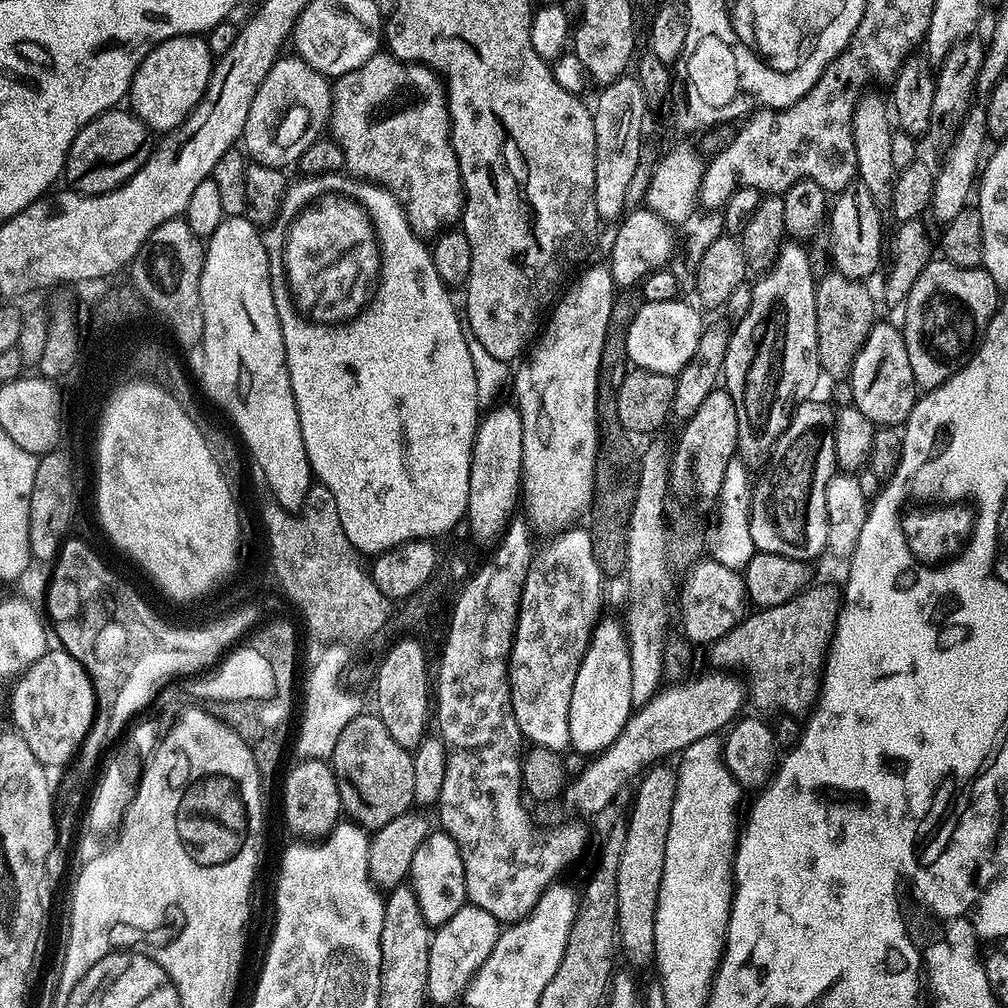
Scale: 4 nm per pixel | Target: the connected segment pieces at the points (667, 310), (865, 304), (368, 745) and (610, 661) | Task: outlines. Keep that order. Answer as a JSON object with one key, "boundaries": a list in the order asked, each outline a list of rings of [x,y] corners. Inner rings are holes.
{"boundaries":[[[[684,301],[641,303],[628,331],[628,358],[637,368],[675,377],[696,356],[702,331],[700,316]]],[[[829,270],[816,281],[816,321],[818,322],[818,358],[821,369],[832,376],[847,377],[852,368],[855,356],[858,355],[863,342],[877,319],[876,304],[870,293],[864,289],[865,285],[859,280],[852,280],[848,276],[835,270]]],[[[375,714],[355,716],[338,734],[338,743],[330,757],[332,772],[338,782],[343,811],[365,829],[375,830],[394,822],[414,804],[414,762],[412,752],[390,738],[390,730]]],[[[597,619],[586,654],[578,666],[578,678],[574,678],[574,694],[570,694],[571,747],[587,754],[599,754],[622,734],[633,711],[628,634],[619,619]]]]}

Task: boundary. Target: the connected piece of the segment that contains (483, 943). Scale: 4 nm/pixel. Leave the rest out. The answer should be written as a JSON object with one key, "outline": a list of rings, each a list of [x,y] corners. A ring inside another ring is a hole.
{"outline":[[[467,902],[458,910],[458,914],[454,914],[454,918],[439,925],[430,936],[427,999],[431,1003],[433,1000],[436,1004],[448,1004],[452,1000],[452,992],[464,993],[482,962],[486,962],[490,950],[494,950],[501,931],[502,925],[494,918],[494,914],[486,914],[486,910]]]}

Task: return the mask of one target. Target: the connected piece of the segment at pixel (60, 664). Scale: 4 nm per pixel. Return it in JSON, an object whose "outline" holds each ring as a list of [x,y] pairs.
{"outline":[[[52,646],[42,654],[42,658],[38,658],[38,662],[34,662],[22,673],[15,681],[14,687],[16,689],[12,692],[10,720],[16,731],[22,734],[26,746],[34,750],[34,758],[38,758],[40,764],[52,770],[67,765],[68,761],[76,755],[80,743],[84,741],[90,730],[92,719],[96,717],[96,695],[84,667],[63,648]]]}

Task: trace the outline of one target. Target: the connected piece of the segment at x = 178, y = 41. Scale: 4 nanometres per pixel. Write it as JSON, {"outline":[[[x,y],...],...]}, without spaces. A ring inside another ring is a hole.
{"outline":[[[203,35],[175,36],[155,44],[138,66],[130,89],[131,111],[153,133],[168,134],[184,122],[203,98],[214,57]]]}

